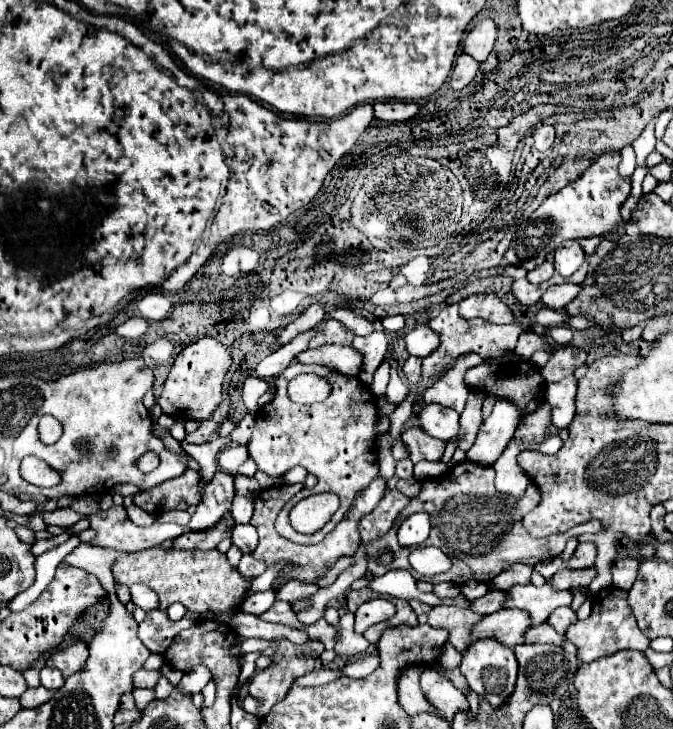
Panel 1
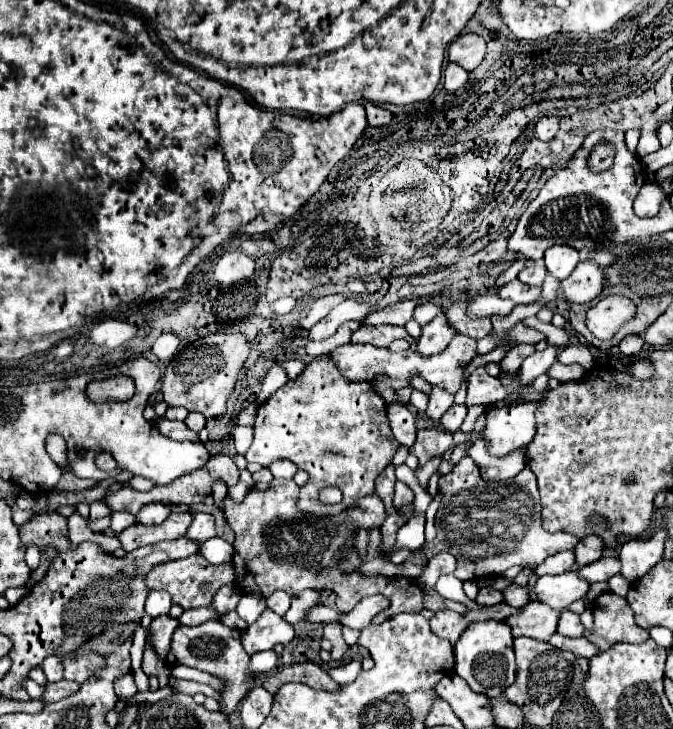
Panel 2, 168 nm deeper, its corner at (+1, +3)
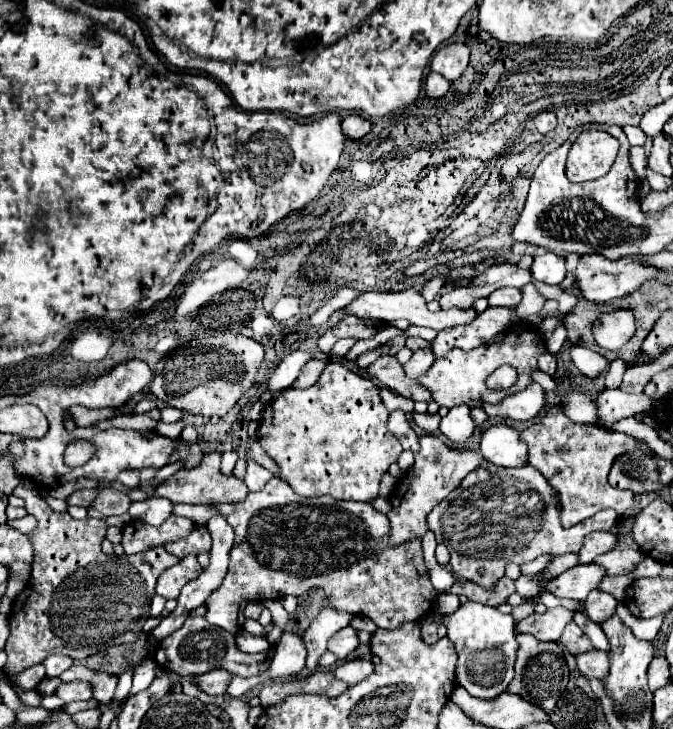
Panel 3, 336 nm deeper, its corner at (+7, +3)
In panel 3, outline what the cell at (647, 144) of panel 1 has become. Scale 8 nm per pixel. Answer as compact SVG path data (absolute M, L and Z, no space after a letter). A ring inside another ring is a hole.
M631 147L631 167L639 179L645 179L647 173L647 159L643 147Z

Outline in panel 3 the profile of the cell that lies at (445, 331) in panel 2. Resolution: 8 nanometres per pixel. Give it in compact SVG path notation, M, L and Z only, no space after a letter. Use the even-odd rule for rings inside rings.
M419 349L413 353L413 357L403 365L403 371L407 377L411 379L419 379L421 375L425 375L433 365L433 353L431 349Z

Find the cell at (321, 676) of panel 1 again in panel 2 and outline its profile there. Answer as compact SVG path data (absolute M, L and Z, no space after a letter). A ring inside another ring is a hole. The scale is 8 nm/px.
M351 661L351 663L345 663L345 665L333 667L333 669L329 669L327 673L329 673L329 677L331 677L335 683L343 685L343 683L355 681L357 675L359 675L359 671L361 671L361 663L359 663L359 661Z

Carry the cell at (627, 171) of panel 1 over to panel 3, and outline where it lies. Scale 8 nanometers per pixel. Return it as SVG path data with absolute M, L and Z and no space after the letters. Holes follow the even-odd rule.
M623 127L623 133L627 135L627 139L629 139L629 143L631 145L639 145L639 147L643 147L645 145L645 141L647 141L647 137L645 137L645 133L641 131L641 127Z

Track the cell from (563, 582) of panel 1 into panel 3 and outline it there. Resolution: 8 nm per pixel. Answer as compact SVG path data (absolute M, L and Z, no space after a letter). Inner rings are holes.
M613 549L601 557L597 557L597 565L607 569L607 575L625 575L633 571L647 557L641 549Z

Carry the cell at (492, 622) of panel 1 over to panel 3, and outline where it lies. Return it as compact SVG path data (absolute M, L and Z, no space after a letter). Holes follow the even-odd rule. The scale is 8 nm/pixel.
M563 607L547 609L543 615L533 613L527 619L519 621L517 631L519 633L531 633L541 641L559 641L565 625L573 621L573 615L575 615L575 611L569 611Z

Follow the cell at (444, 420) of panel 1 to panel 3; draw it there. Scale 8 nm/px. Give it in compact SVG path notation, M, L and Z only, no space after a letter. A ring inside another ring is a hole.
M457 405L449 409L449 413L441 419L441 427L439 427L439 431L453 443L465 443L475 429L477 423L471 419L469 405Z

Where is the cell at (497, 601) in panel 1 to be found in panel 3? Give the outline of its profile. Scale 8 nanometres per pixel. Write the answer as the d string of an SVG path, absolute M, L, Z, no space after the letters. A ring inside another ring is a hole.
M537 573L537 575L521 575L515 581L517 593L523 595L523 597L535 597L541 591L541 587L545 587L543 583L539 583L539 575L543 575L543 573Z

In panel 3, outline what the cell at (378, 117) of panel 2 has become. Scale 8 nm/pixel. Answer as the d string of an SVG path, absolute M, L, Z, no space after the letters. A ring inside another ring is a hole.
M353 113L353 115L349 115L349 117L345 117L345 119L343 119L341 127L343 127L343 133L345 133L345 137L347 137L347 139L357 141L357 139L361 139L361 137L365 137L365 135L369 133L371 123L369 123L369 121L365 121L363 117L359 117L359 115L355 115L355 113Z

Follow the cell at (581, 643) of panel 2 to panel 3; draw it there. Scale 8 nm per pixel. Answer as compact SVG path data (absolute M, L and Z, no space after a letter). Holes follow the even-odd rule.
M597 649L593 653L581 653L577 655L577 667L585 677L603 679L609 673L609 655Z

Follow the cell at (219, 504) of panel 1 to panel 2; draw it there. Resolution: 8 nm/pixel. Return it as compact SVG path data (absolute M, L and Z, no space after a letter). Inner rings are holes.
M195 513L193 515L193 523L187 529L187 537L193 541L207 541L211 537L215 537L215 519L209 513Z

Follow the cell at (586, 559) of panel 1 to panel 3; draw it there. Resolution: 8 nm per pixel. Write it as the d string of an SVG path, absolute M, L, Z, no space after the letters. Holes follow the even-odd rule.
M597 531L585 537L585 545L579 551L579 561L581 563L593 563L595 557L611 551L617 545L617 535L609 531Z

